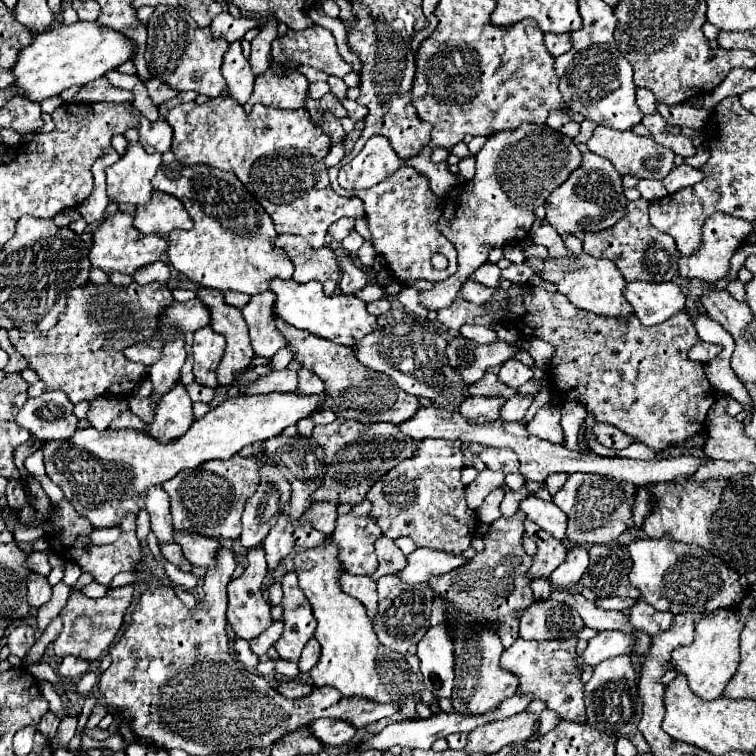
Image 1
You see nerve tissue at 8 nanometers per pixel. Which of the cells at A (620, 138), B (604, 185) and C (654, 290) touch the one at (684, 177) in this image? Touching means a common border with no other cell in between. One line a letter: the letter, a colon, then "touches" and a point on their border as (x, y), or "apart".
A: touches (667, 173)
B: apart
C: apart

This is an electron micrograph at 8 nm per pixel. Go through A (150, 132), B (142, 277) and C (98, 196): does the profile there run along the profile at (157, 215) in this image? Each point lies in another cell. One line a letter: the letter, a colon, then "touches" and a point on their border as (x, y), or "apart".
A: apart
B: apart
C: apart

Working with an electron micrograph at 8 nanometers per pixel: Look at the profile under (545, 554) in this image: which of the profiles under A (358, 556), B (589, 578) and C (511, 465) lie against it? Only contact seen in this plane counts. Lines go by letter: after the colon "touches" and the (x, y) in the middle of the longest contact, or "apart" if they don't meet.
A: apart
B: apart
C: apart

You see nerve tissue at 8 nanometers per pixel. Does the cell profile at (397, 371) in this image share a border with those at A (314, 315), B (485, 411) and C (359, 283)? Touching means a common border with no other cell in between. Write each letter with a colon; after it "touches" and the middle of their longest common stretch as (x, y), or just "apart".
A: touches (369, 333)
B: touches (461, 403)
C: apart

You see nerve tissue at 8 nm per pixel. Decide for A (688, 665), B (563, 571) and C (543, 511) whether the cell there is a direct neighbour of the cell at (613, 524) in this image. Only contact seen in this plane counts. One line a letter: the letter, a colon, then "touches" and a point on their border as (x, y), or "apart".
A: apart
B: touches (577, 544)
C: touches (566, 517)

